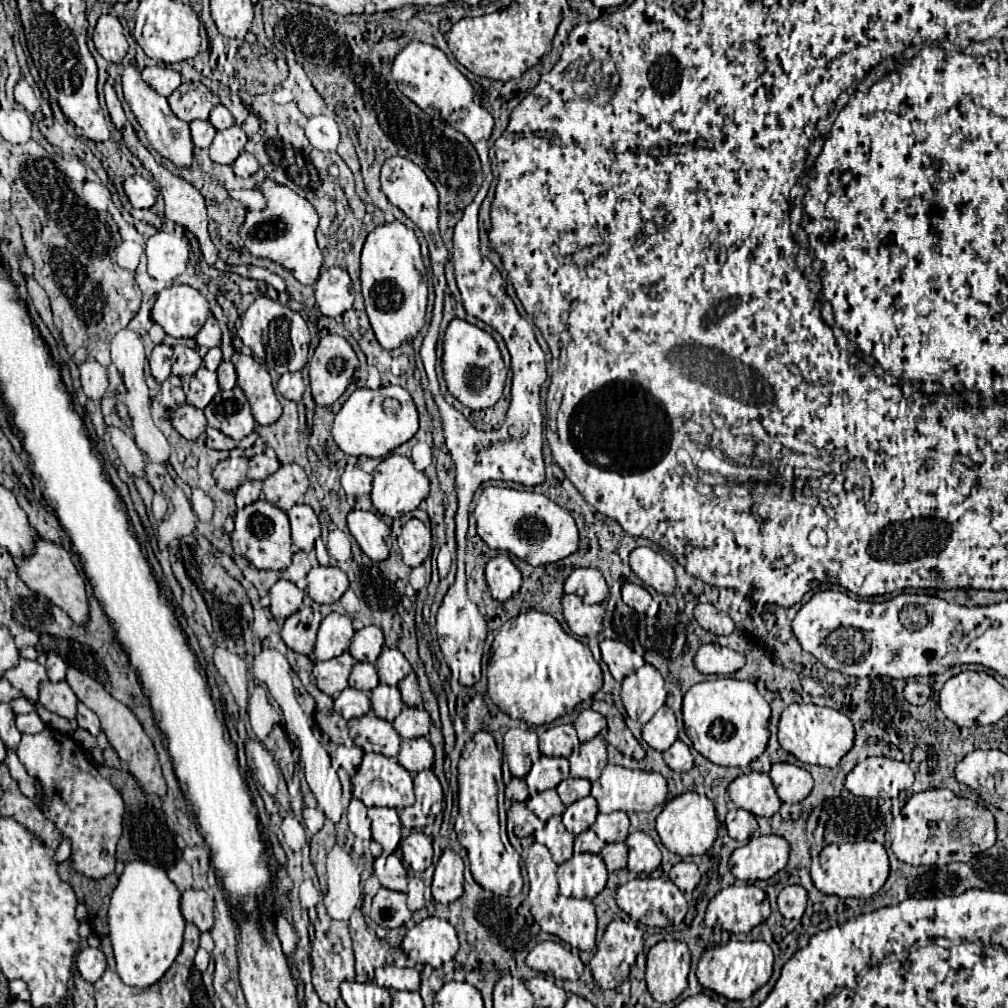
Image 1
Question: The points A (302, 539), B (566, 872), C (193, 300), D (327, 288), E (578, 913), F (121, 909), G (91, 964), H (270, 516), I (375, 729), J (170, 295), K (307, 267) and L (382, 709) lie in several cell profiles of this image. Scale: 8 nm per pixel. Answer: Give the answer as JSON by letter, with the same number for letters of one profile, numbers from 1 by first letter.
{"A":1,"B":2,"C":3,"D":4,"E":5,"F":6,"G":7,"H":8,"I":9,"J":3,"K":10,"L":11}

